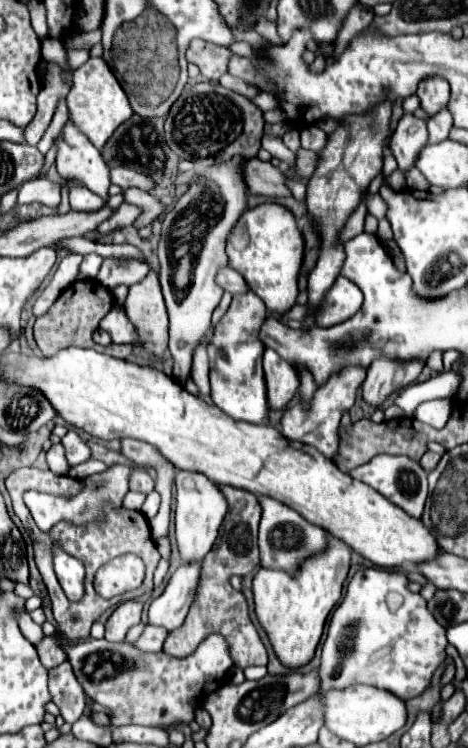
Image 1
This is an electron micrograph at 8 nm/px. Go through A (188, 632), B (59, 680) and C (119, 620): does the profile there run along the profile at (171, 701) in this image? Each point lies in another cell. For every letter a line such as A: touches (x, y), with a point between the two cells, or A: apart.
A: touches (200, 644)
B: touches (77, 679)
C: touches (113, 641)

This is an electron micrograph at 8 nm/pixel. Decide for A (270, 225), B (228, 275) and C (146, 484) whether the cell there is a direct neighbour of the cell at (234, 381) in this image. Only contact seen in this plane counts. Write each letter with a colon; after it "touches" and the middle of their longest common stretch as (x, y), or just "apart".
A: touches (260, 299)
B: touches (241, 293)
C: apart

